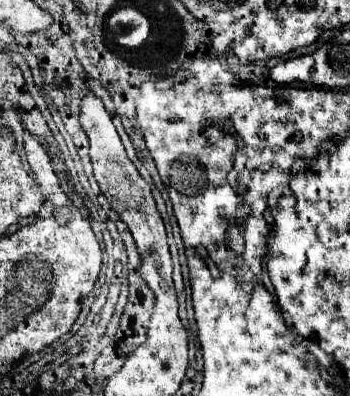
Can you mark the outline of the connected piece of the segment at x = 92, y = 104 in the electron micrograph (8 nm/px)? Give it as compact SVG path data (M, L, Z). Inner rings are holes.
M89 93L83 99L79 121L91 141L91 163L93 163L95 179L101 187L101 193L107 197L107 201L111 203L111 207L119 215L119 219L129 227L129 231L137 243L137 253L141 255L141 277L145 281L173 281L165 225L155 207L151 187L143 181L139 171L135 169L135 165L129 161L111 117L107 115L103 103L93 93Z

